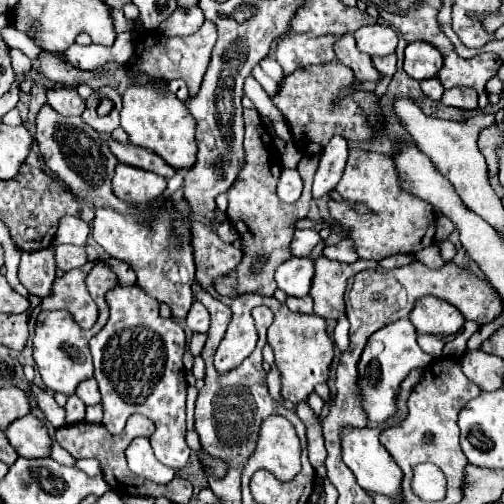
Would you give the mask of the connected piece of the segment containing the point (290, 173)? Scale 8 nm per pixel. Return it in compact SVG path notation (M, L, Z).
M296 168L282 170L278 186L276 186L276 194L286 204L292 204L292 202L296 202L300 198L300 194L302 194L302 178L300 178Z

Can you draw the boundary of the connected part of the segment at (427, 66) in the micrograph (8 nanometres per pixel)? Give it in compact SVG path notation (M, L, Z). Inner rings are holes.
M424 42L408 44L406 46L406 58L404 58L404 70L414 80L426 80L440 72L442 68L442 56L440 52Z

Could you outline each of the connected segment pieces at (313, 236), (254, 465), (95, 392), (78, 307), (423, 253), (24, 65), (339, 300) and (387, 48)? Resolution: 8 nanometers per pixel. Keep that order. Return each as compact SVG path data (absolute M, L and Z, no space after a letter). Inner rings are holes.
M314 228L296 230L296 232L294 232L294 240L292 240L292 244L290 244L292 256L298 256L298 258L310 256L312 248L314 248L318 242L320 242L320 234L318 234Z
M272 416L272 418L264 420L264 424L260 428L256 452L246 462L246 468L241 476L241 491L244 494L244 500L250 500L248 498L248 494L251 494L250 478L254 476L256 470L268 470L274 476L278 476L278 480L294 480L296 474L300 472L300 442L298 442L294 426L290 422L286 422L286 418Z
M94 378L80 382L76 394L84 400L86 406L90 406L90 404L98 404L98 402L100 402L100 390L98 390L98 382L96 382Z
M86 262L82 268L70 270L64 278L58 278L52 296L42 300L42 310L64 308L82 328L92 328L98 318L97 305L86 290L86 274L90 274L92 268L94 264Z
M432 244L432 246L424 248L424 250L420 250L414 258L416 258L416 260L420 260L422 264L426 264L428 268L438 268L438 266L442 266L442 264L444 264L444 260L442 260L442 256L440 256L440 252L438 252L438 246L436 246L436 244Z
M10 48L10 56L12 56L12 66L14 66L14 72L18 76L18 80L22 80L20 76L26 76L26 72L30 70L30 60L16 48Z
M320 256L314 260L314 282L310 296L314 300L314 314L322 318L340 318L344 314L344 290L346 280L360 270L376 268L376 260L358 260L354 264L342 264Z
M374 24L374 26L362 26L354 32L356 44L360 52L366 52L368 56L388 56L396 50L398 36L396 30L386 24Z

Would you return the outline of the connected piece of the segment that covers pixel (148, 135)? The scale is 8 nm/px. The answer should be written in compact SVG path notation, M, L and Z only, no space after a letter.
M164 80L148 82L144 86L132 84L122 96L122 110L120 110L120 126L128 132L130 142L142 148L148 148L162 156L170 166L190 170L196 162L196 122L192 114L186 110L186 104L180 102L174 94L166 92Z

